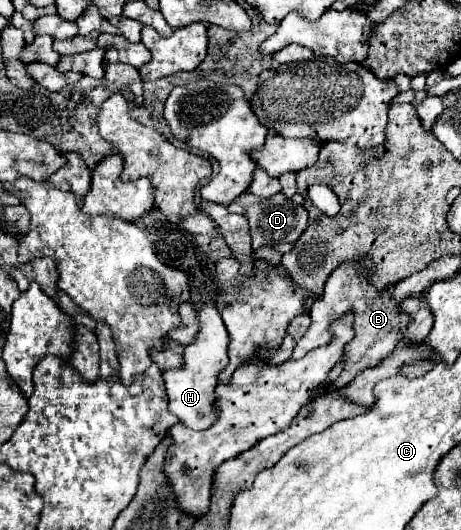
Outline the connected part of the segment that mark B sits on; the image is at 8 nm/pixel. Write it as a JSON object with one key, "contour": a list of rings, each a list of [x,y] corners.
{"contour":[[[345,262],[327,278],[321,300],[313,302],[313,306],[309,310],[313,324],[309,326],[305,336],[301,340],[297,340],[293,354],[291,354],[291,360],[299,360],[299,356],[305,356],[309,350],[313,350],[317,346],[325,346],[327,342],[331,342],[331,338],[333,338],[329,332],[331,324],[339,318],[345,318],[349,312],[355,314],[355,322],[353,322],[355,338],[345,346],[343,372],[331,384],[331,390],[343,388],[361,370],[365,370],[367,366],[375,366],[379,360],[383,360],[387,354],[391,354],[395,350],[399,338],[401,338],[401,328],[409,322],[409,318],[401,314],[399,306],[395,306],[391,302],[391,290],[379,292],[375,286],[371,286],[367,282],[365,276],[361,276],[361,266],[357,266],[357,262]]]}

